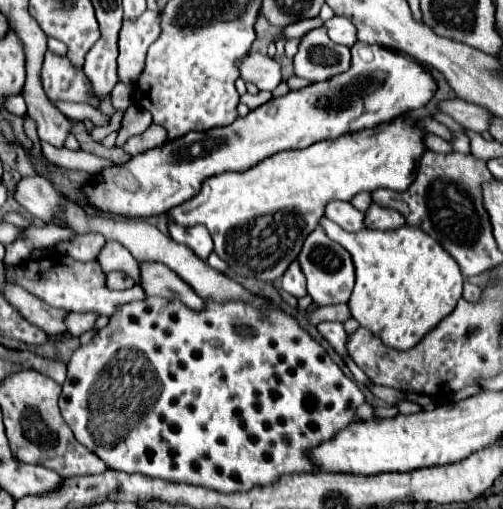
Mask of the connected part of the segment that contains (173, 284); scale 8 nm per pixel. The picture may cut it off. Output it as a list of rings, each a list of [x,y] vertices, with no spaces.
[[[140,261],[138,267],[140,287],[148,297],[158,295],[164,299],[180,299],[184,305],[192,309],[202,309],[204,301],[172,269],[166,269],[164,265],[158,265],[154,261]]]

